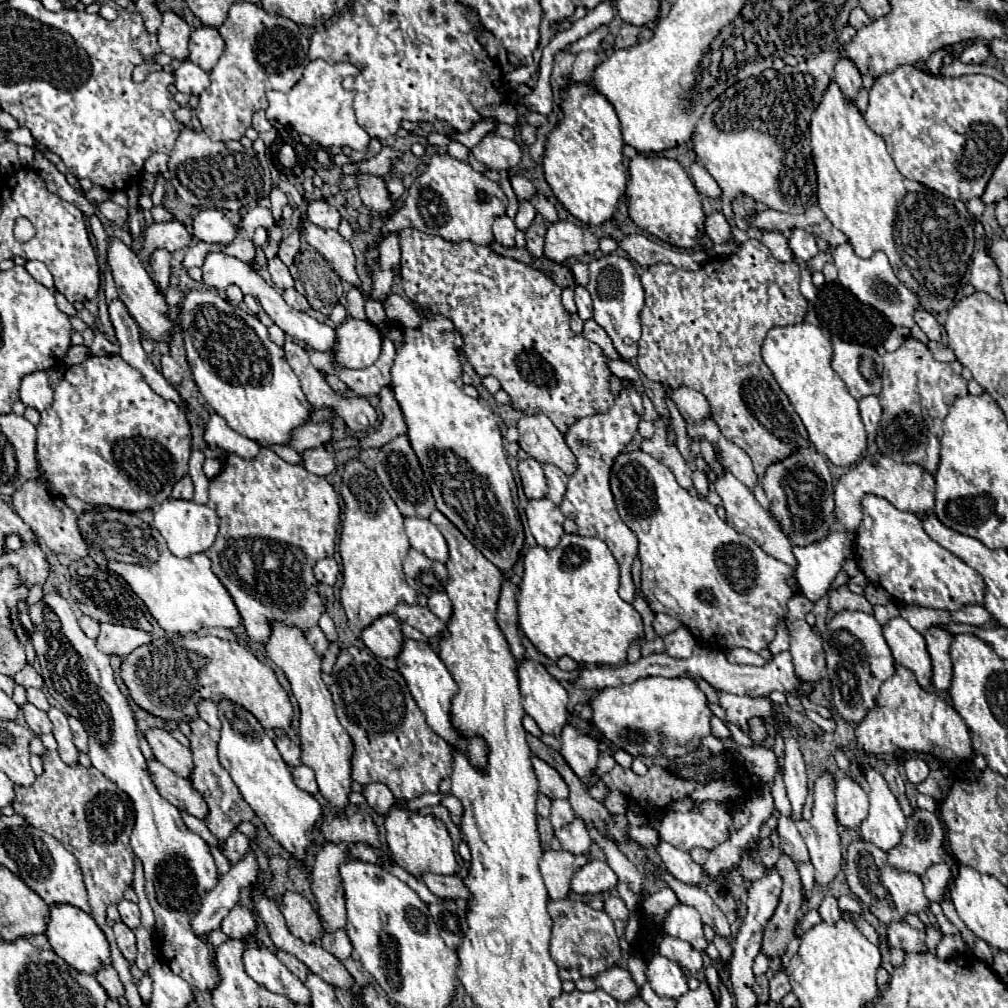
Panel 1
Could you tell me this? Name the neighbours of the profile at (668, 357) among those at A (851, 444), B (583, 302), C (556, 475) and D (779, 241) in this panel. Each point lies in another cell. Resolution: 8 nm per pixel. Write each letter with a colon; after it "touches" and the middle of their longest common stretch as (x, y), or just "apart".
A: touches (777, 381)
B: apart
C: apart
D: touches (773, 255)

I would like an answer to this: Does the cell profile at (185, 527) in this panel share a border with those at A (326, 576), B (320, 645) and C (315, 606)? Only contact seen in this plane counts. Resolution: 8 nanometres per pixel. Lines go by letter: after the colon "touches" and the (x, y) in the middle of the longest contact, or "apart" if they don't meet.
A: apart
B: apart
C: touches (218, 525)

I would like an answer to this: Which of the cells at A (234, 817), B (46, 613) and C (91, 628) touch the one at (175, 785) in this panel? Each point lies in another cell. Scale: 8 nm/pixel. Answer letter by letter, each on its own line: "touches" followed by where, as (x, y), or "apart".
A: touches (202, 796)
B: touches (159, 791)
C: apart

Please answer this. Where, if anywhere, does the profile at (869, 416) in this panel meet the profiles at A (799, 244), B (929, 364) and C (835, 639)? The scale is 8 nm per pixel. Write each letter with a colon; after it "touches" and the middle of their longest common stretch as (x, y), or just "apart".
A: apart
B: touches (880, 417)
C: apart

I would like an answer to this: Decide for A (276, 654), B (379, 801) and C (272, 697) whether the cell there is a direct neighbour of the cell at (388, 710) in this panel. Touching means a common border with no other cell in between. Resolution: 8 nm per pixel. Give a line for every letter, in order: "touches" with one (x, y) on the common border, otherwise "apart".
A: touches (345, 731)
B: touches (386, 786)
C: apart

